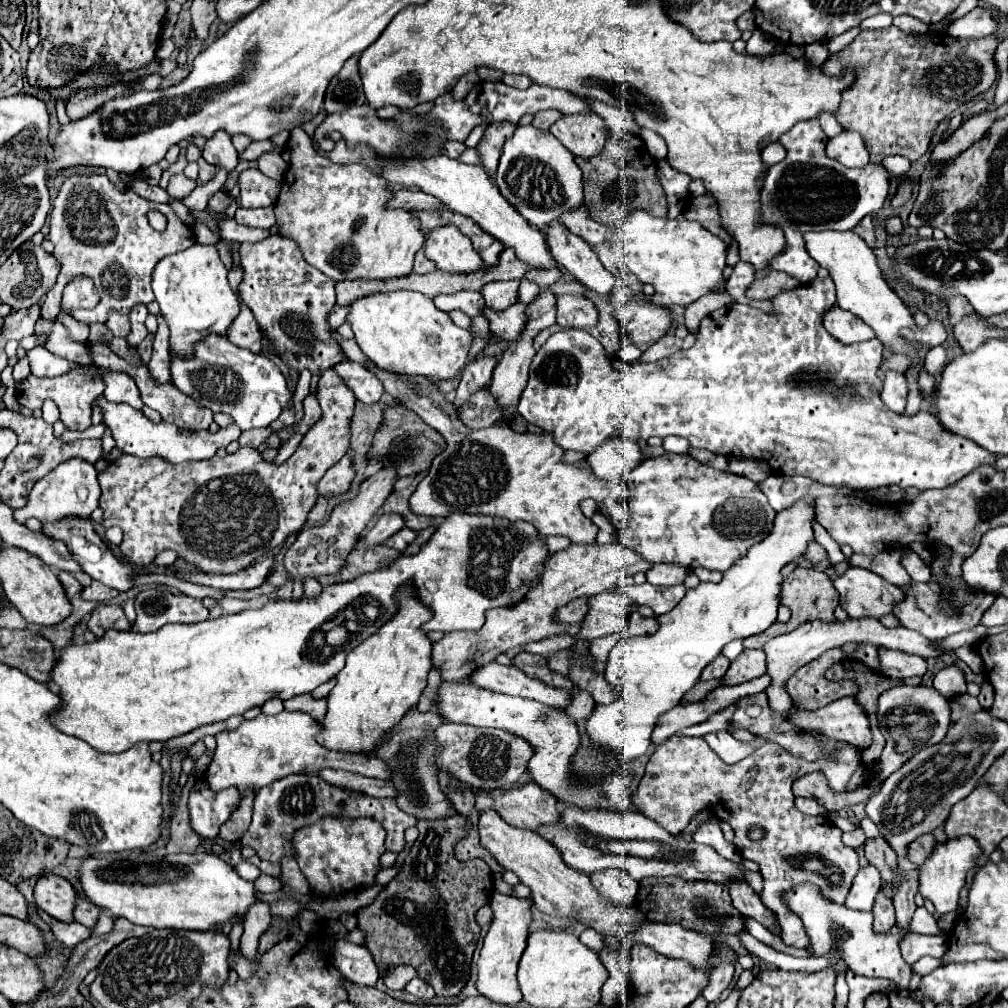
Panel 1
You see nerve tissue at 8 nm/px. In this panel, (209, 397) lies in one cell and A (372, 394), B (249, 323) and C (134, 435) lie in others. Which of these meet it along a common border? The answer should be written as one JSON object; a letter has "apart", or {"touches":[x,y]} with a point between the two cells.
{"A":"apart","B":{"touches":[242,346]},"C":{"touches":[238,426]}}

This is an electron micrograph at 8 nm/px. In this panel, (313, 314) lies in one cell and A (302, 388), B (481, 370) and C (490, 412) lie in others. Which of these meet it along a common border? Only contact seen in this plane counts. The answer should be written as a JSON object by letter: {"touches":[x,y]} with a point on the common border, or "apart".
{"A":{"touches":[307,369]},"B":"apart","C":"apart"}

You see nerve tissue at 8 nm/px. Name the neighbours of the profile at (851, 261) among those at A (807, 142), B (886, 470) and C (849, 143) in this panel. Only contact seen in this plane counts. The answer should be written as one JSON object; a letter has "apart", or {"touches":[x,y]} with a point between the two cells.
{"A":{"touches":[819,231]},"B":{"touches":[835,288]},"C":"apart"}

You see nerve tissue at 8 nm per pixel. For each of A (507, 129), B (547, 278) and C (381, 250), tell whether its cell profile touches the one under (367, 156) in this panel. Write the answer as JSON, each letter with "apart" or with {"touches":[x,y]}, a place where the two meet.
{"A":{"touches":[486,170]},"B":{"touches":[545,270]},"C":{"touches":[361,164]}}

